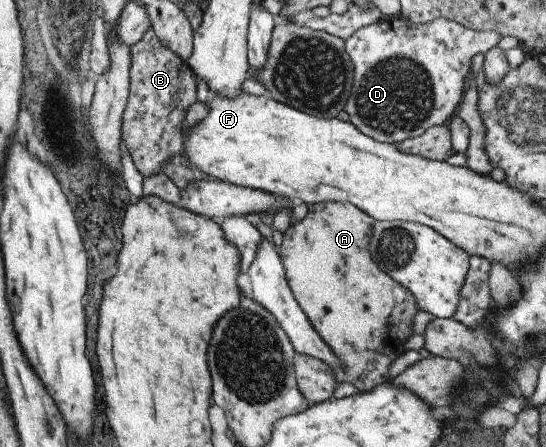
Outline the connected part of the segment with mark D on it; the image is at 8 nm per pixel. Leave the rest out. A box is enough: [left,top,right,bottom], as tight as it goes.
[345,16,501,144]

